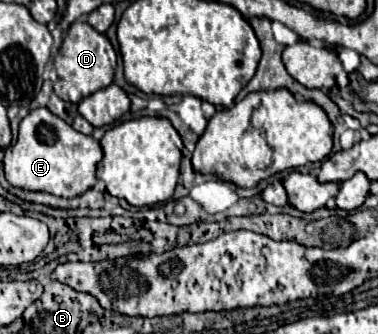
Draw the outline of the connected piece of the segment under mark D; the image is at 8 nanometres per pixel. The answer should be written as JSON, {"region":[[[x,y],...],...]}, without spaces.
{"region":[[[74,21],[64,35],[64,41],[62,41],[60,53],[54,59],[54,65],[58,71],[58,81],[54,83],[56,95],[64,101],[78,103],[84,97],[92,95],[98,89],[108,87],[113,82],[117,53],[106,35],[98,33],[94,27],[90,27],[84,21]]]}

